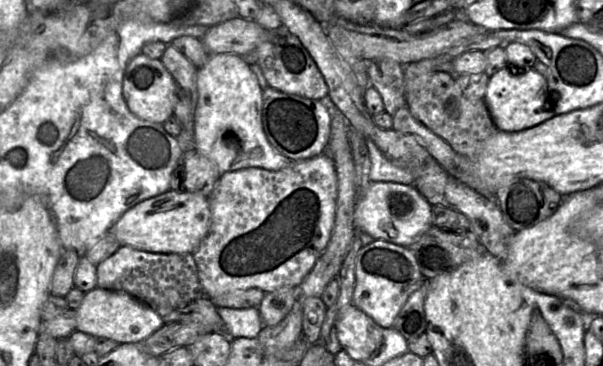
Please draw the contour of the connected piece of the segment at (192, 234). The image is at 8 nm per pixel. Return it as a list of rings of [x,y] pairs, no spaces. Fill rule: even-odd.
[[[169,190],[127,210],[109,229],[122,245],[152,253],[193,254],[211,227],[209,197]]]

